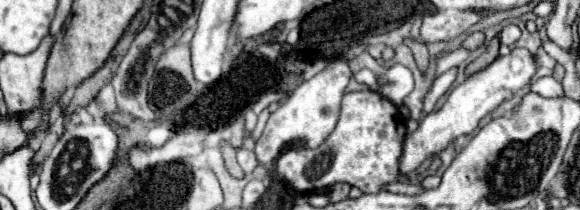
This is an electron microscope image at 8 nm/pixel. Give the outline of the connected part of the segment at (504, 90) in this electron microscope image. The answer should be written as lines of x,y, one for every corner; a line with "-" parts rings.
514,48
508,56
498,56
490,66
486,66
484,70
466,78
460,86
452,88
444,106
440,110
428,114
420,122
418,130
406,136
402,158
400,158
400,172
410,174
410,170
420,168
420,164
426,158
432,158
434,154
442,152
458,136
470,134
484,116
488,116
492,110
496,110
504,100
510,100
520,88
528,86
532,76
536,74
538,66
540,64
538,64
536,56
530,54
530,50

